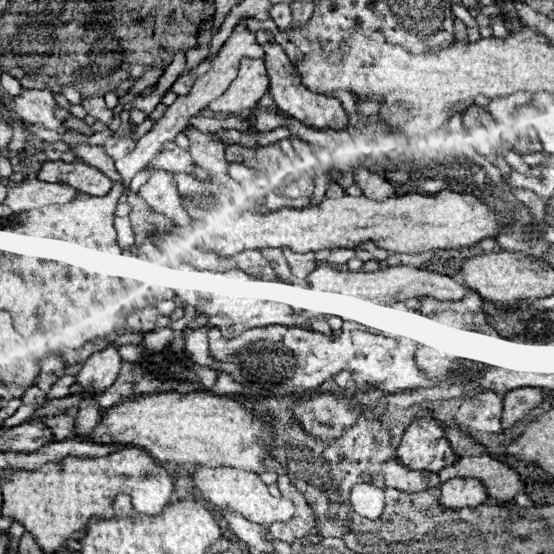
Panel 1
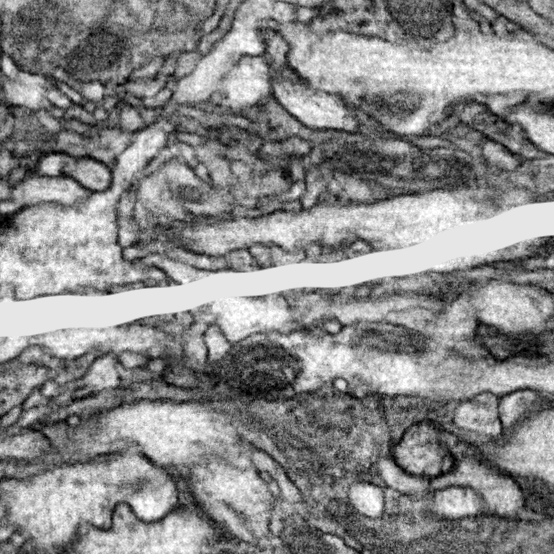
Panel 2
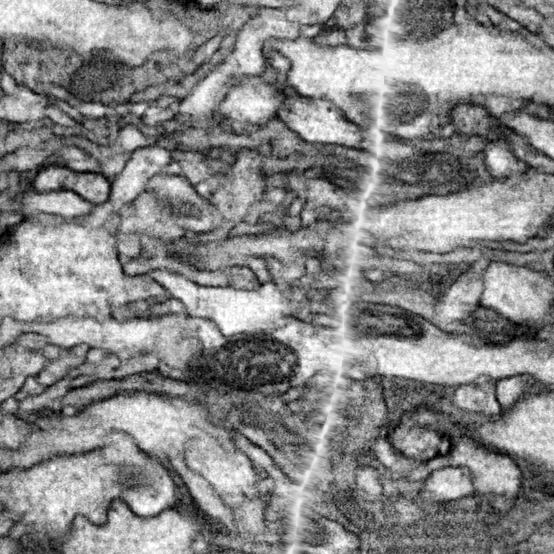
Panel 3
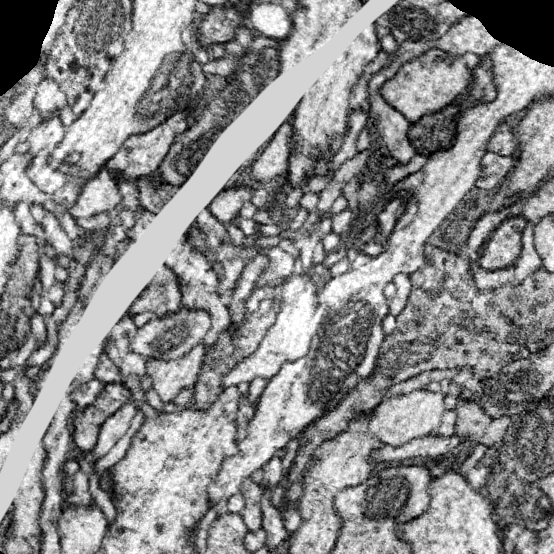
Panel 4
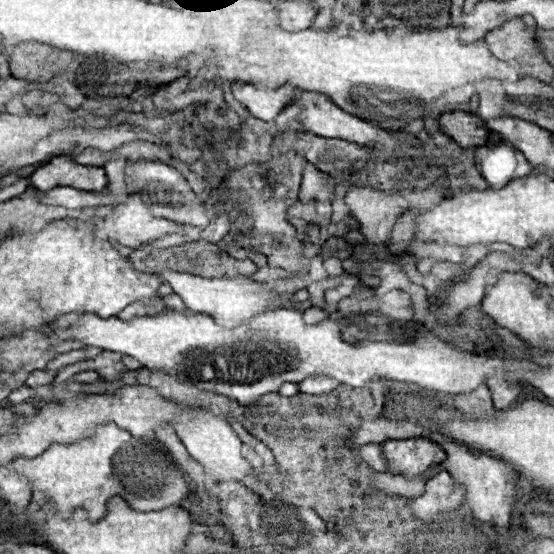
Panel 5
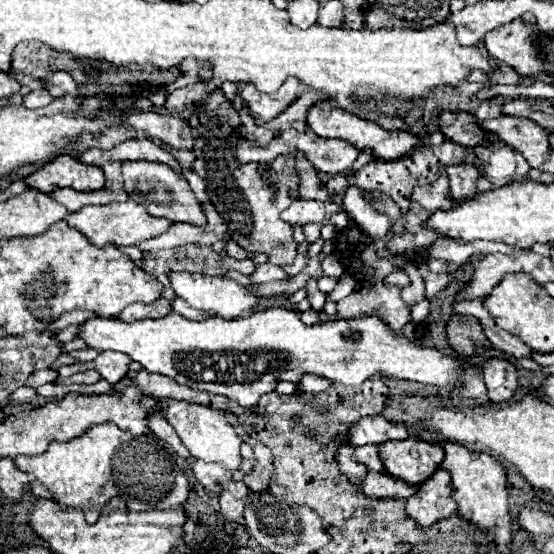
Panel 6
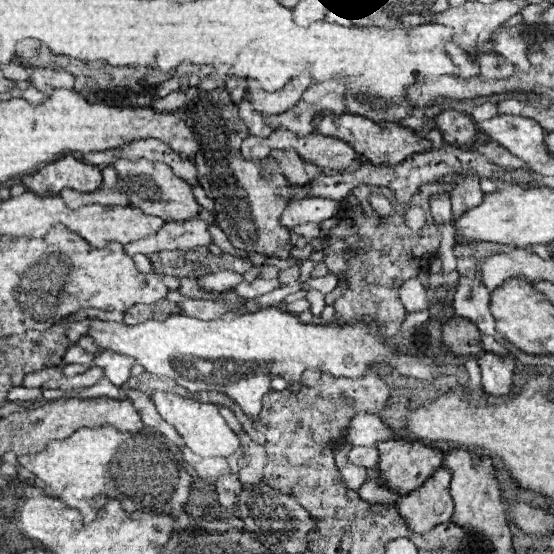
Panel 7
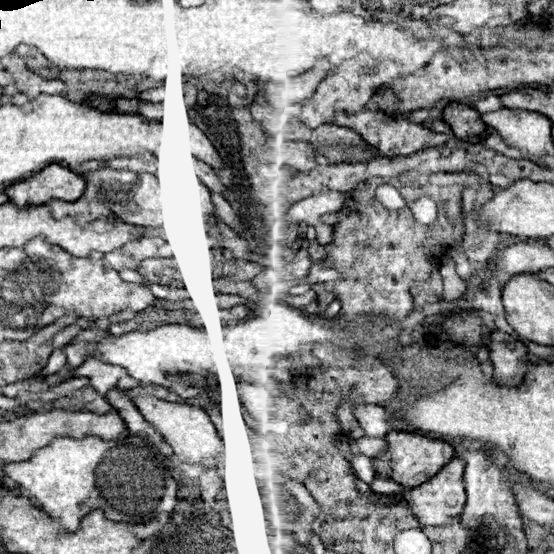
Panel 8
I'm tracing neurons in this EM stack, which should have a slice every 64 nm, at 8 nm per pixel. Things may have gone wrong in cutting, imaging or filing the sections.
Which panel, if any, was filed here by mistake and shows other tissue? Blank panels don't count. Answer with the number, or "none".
none

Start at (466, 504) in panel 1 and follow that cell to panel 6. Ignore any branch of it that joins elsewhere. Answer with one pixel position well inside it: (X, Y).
(435, 503)

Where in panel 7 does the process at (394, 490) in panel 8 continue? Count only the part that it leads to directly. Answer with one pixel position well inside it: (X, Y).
(371, 492)

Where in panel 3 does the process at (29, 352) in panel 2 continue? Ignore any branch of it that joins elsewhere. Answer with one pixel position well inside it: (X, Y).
(36, 342)

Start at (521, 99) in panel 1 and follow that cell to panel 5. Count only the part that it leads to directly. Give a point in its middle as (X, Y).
(492, 101)

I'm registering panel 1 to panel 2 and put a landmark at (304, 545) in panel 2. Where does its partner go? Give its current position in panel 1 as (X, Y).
(305, 548)

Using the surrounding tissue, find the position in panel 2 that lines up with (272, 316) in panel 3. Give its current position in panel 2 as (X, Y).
(277, 322)

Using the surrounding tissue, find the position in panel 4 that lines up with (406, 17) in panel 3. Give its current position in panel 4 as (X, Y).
(112, 38)

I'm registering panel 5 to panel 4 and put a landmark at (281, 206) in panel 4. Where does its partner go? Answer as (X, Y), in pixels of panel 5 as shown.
(343, 232)

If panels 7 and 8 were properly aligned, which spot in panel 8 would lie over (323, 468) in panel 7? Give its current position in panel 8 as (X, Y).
(334, 460)

